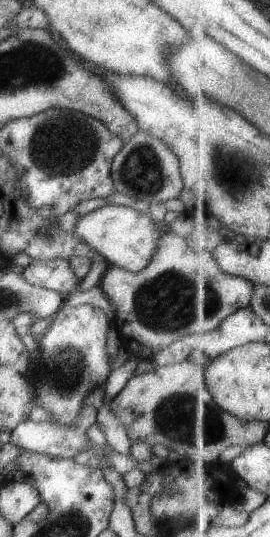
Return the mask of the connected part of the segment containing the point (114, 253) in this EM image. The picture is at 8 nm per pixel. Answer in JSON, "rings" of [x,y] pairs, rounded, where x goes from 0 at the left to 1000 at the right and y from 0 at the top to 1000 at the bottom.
{"rings":[[[393,380],[341,395],[296,400],[267,434],[356,467],[407,495],[496,508],[530,503],[585,460],[585,434],[607,417],[578,413],[556,397],[511,395],[489,385]]]}

